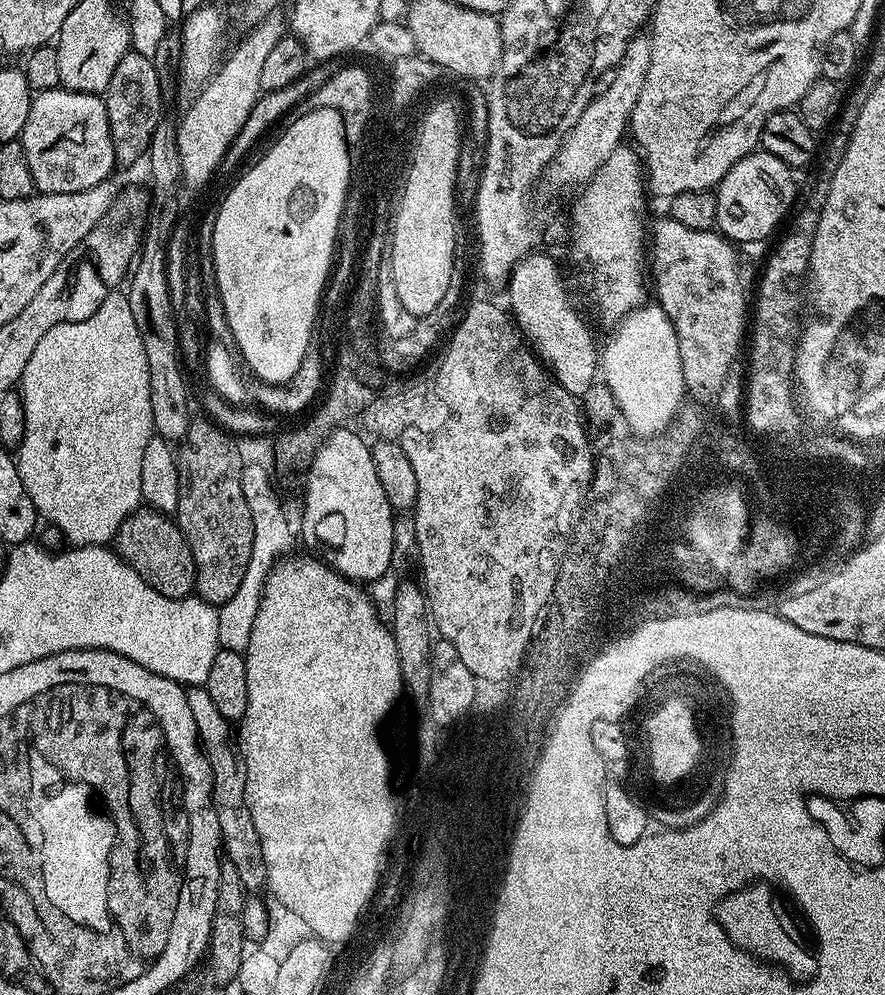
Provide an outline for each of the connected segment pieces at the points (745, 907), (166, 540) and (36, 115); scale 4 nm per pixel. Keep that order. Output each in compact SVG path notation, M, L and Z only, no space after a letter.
M768 882L752 883L756 884L745 883L737 887L731 897L732 904L725 903L719 909L718 919L722 930L741 952L750 952L764 962L775 962L792 974L804 972L807 968L809 971L814 960L813 953L809 945L808 948L804 945L804 936L796 929L795 922L788 917L783 902L772 893L773 885Z
M141 506L120 523L114 551L156 591L166 598L182 600L196 590L196 567L190 546L171 515L163 516L152 506Z
M66 87L51 88L37 92L32 97L30 114L26 126L18 137L26 162L30 166L33 185L41 193L70 194L90 190L98 186L117 167L114 142L111 140L110 122L107 120L107 108L99 95L91 92L72 92Z

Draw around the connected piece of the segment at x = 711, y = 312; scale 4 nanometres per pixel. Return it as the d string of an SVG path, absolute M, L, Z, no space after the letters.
M671 218L660 220L650 228L650 276L656 279L656 300L659 311L667 314L676 331L678 350L682 358L682 374L685 389L693 397L700 397L705 389L711 389L723 379L728 361L735 352L736 342L745 343L744 305L746 298L741 296L736 284L735 265L732 253L724 246L725 237L719 231L695 232L682 222Z

